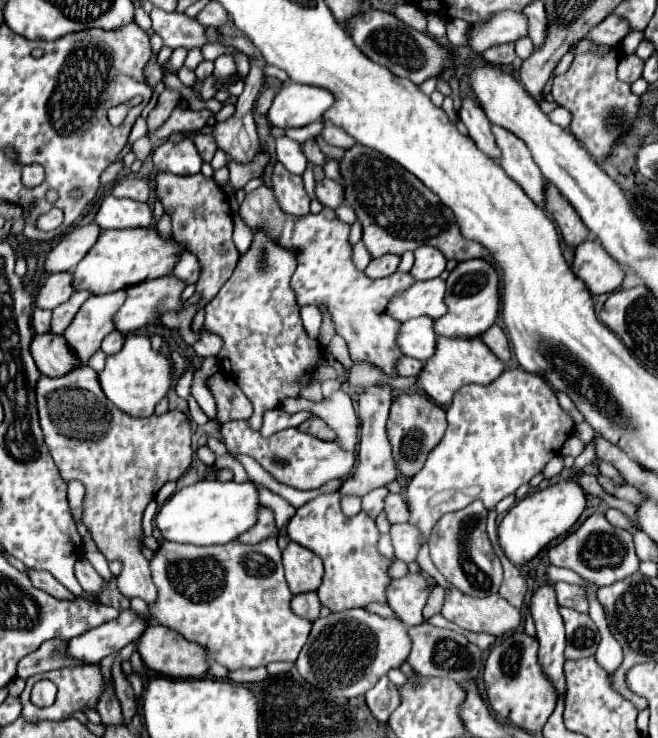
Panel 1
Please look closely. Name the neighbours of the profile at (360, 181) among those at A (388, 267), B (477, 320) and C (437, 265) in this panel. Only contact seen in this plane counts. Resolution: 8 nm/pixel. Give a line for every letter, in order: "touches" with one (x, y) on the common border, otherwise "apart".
A: touches (386, 254)
B: touches (474, 258)
C: touches (434, 247)

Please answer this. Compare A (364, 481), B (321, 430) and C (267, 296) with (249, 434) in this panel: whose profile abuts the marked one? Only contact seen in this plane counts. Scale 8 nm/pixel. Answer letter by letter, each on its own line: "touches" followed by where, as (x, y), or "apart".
A: touches (353, 468)
B: touches (315, 436)
C: touches (251, 426)

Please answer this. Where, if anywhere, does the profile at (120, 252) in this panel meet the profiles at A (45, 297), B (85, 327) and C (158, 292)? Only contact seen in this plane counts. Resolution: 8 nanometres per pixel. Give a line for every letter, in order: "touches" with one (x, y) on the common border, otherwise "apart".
A: touches (70, 283)
B: touches (108, 292)
C: touches (147, 279)

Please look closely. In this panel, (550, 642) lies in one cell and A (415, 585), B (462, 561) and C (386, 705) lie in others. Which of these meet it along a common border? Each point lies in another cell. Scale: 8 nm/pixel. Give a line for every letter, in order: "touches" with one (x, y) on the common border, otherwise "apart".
A: apart
B: apart
C: apart

